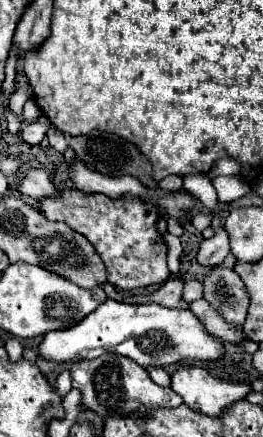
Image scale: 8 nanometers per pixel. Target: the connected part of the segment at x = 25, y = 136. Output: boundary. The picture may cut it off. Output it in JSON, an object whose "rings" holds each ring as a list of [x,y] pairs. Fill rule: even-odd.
{"rings":[[[33,122],[21,129],[21,139],[30,146],[40,145],[47,133],[48,123]]]}

